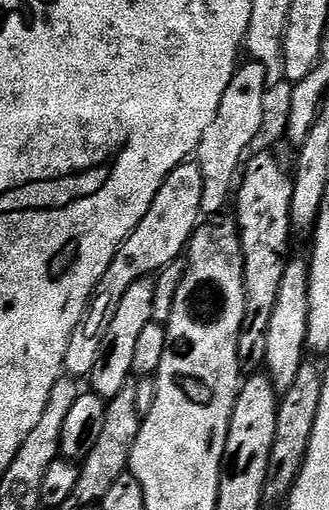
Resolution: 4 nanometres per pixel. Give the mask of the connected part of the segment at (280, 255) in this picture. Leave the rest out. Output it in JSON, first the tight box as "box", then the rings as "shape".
{"box":[234,152,294,374],"shape":[[[260,152],[254,156],[247,161],[238,184],[238,191],[234,196],[236,224],[240,227],[238,235],[244,255],[246,290],[246,310],[242,318],[242,330],[238,334],[238,362],[241,373],[244,374],[256,374],[264,368],[266,330],[270,326],[270,314],[274,314],[274,302],[278,302],[278,286],[282,286],[282,274],[290,259],[288,247],[292,244],[292,232],[294,233],[292,222],[294,176],[289,165],[287,168],[272,152]]]}

